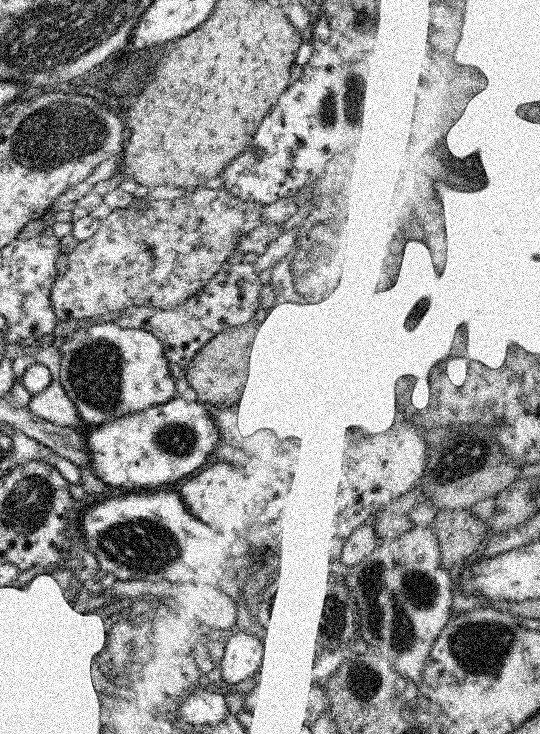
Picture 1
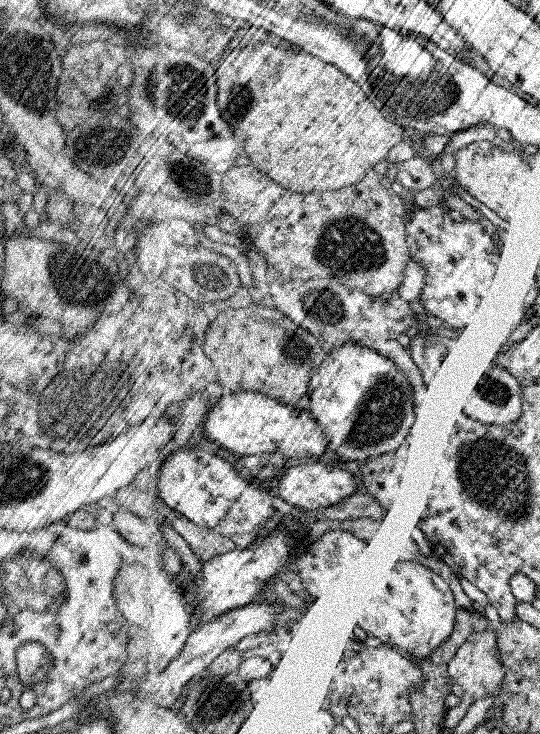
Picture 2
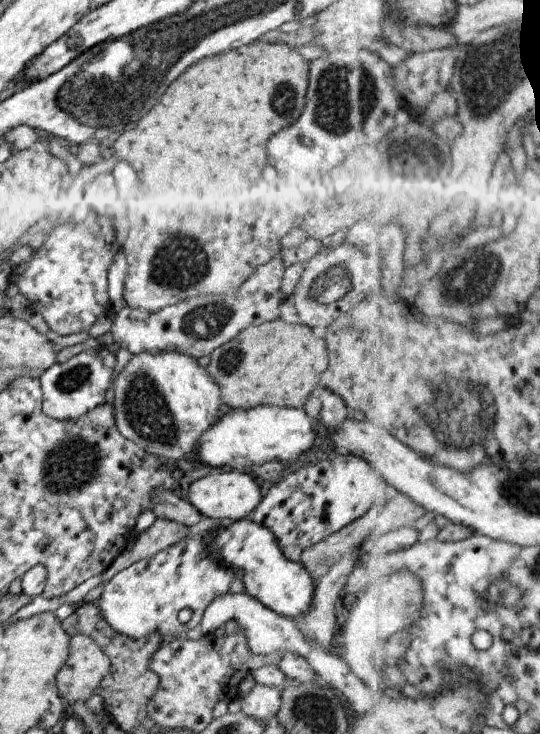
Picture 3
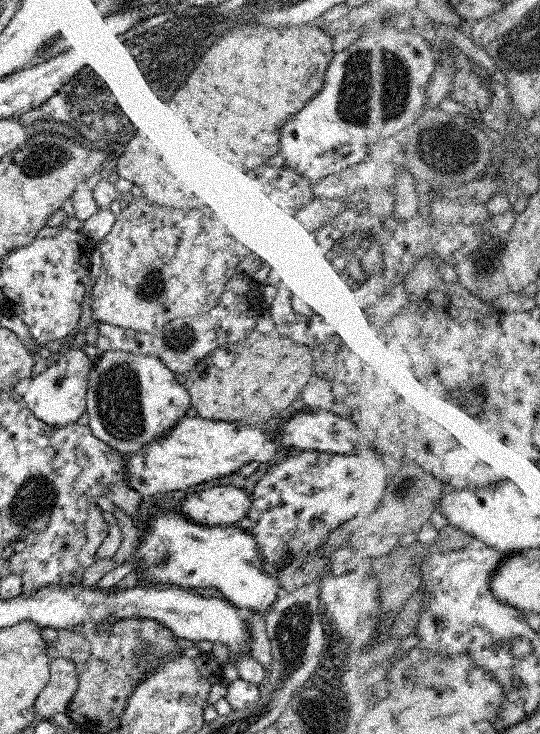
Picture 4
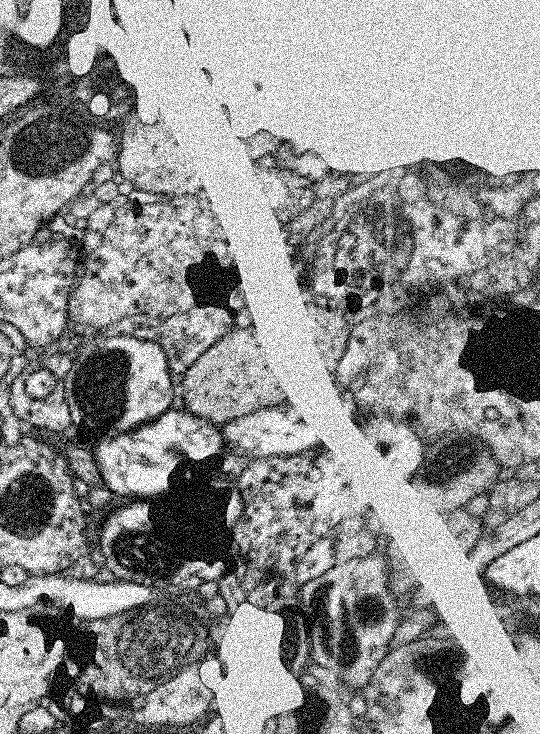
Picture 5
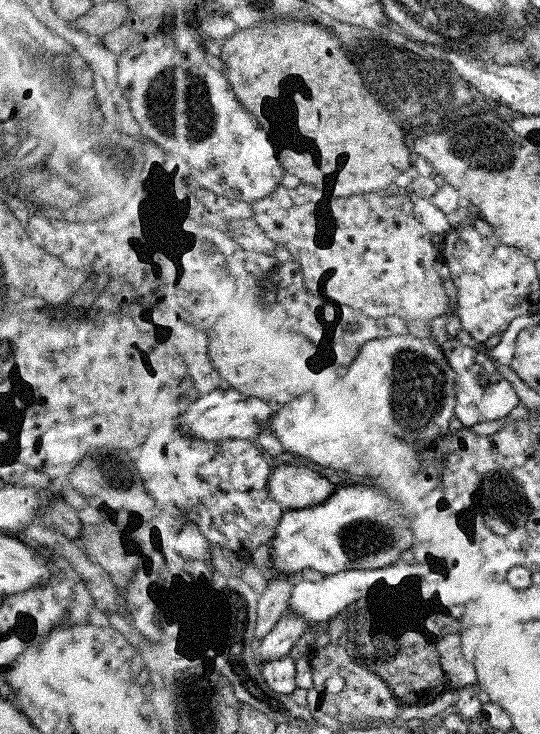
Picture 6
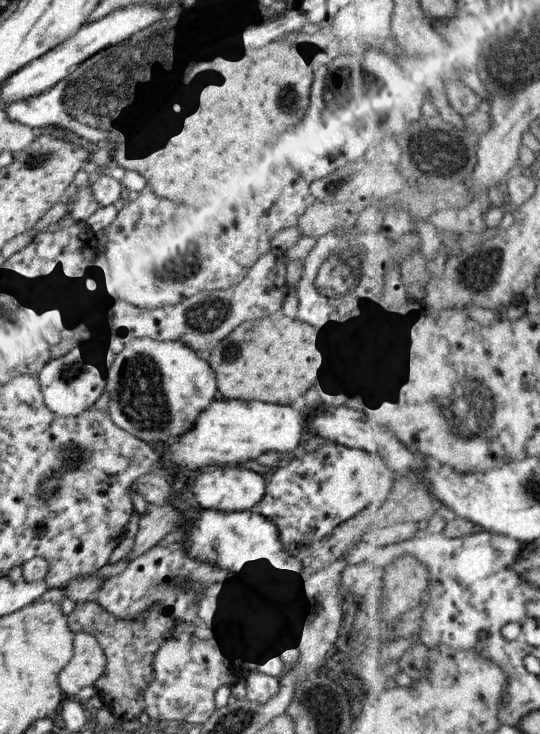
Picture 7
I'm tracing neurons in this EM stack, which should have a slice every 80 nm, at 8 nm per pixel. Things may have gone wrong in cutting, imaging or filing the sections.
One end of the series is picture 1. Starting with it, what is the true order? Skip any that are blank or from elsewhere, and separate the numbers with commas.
1, 5, 6, 4, 7, 3, 2

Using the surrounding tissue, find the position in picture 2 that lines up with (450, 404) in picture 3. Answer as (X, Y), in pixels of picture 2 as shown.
(83, 395)

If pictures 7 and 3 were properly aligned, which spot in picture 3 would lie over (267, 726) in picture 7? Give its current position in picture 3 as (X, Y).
(268, 732)

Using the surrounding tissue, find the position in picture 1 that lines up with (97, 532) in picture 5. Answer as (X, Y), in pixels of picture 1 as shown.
(96, 529)

